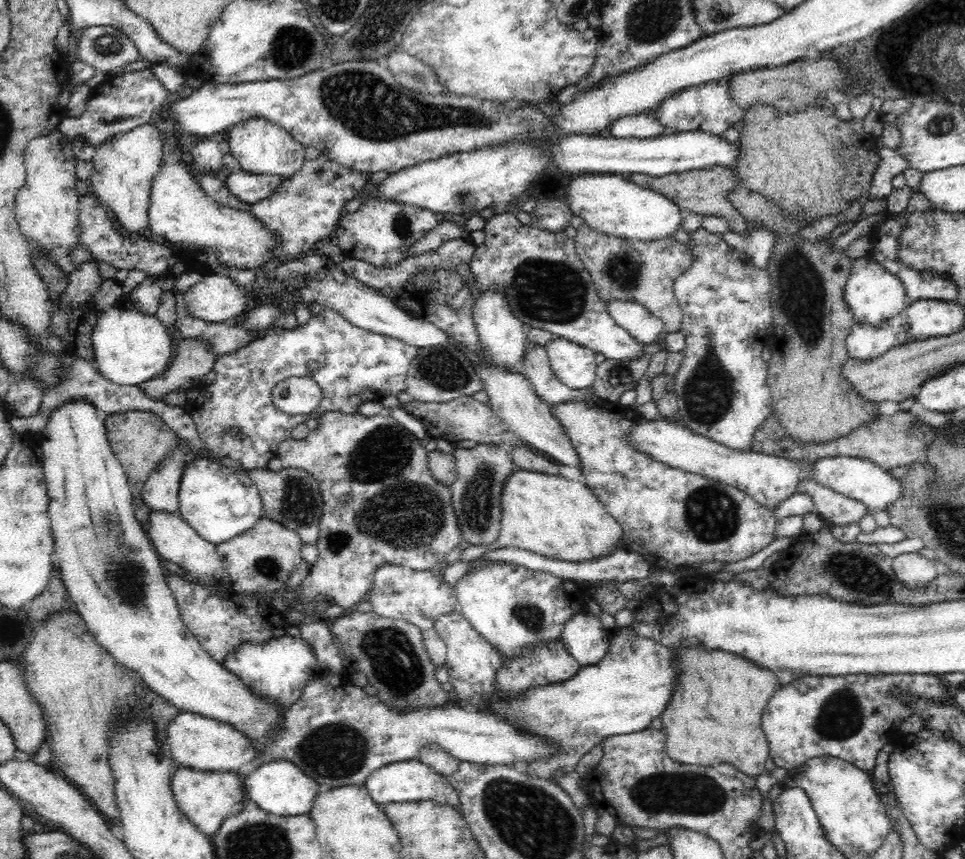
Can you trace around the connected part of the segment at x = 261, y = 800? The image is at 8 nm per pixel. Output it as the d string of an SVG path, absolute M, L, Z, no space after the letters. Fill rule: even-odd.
M274 760L264 763L246 775L244 790L247 798L256 803L262 810L276 816L298 816L309 814L318 794L318 783L311 776L306 776L290 760Z

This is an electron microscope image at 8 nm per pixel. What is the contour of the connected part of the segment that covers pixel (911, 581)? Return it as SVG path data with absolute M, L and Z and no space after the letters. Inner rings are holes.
M919 553L901 554L892 562L898 580L910 588L928 586L938 576L934 563Z

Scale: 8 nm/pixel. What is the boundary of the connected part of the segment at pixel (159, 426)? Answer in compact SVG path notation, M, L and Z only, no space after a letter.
M128 410L112 413L106 417L104 424L106 425L106 435L108 435L108 441L110 441L110 448L126 471L132 491L133 510L136 519L140 520L140 523L146 523L146 520L148 522L151 516L151 510L142 500L143 486L148 480L150 472L154 472L156 466L168 456L168 452L178 446L180 438L166 426L166 423L158 414L148 410Z

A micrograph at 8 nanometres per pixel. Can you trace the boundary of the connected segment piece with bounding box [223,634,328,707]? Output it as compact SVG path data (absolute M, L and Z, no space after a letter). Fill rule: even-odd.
M287 634L261 644L242 644L226 656L223 665L243 680L252 692L262 698L275 700L277 704L284 707L296 702L301 697L304 687L311 680L318 680L321 676L328 674L317 663L312 647L302 637L293 639Z

